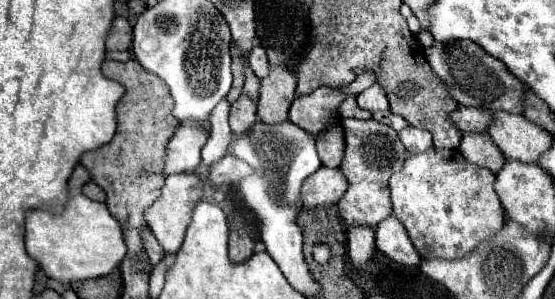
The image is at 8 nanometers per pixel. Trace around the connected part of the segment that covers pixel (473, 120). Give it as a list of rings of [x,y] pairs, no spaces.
[[[458,104],[458,108],[454,112],[450,112],[450,120],[464,134],[466,132],[484,132],[484,130],[488,130],[488,126],[492,122],[492,112]]]

